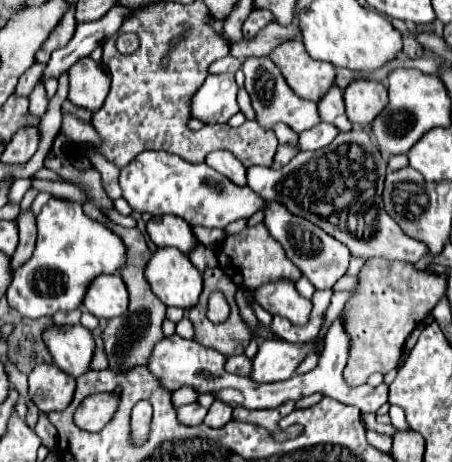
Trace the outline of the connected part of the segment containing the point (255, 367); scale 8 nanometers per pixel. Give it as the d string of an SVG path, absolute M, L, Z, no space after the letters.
M266 339L252 359L250 379L258 383L286 381L310 351L316 351L316 341L288 343L282 339Z

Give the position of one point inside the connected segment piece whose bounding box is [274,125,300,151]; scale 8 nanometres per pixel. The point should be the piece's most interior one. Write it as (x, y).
(285, 136)

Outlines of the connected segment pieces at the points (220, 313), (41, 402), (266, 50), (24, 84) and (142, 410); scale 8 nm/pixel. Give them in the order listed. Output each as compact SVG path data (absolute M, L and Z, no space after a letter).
M214 291L210 293L210 299L208 299L208 319L212 323L222 323L228 319L230 313L230 307L226 301L226 297L220 293L220 291Z
M36 365L28 375L30 381L30 397L40 411L58 411L70 405L70 397L74 395L76 379L64 373L58 365Z
M292 23L288 27L282 25L266 25L264 29L260 29L252 39L242 39L230 45L230 55L244 61L248 57L266 57L274 51L274 47L278 47L282 41L292 39L298 33L298 23Z
M34 63L18 81L18 87L16 87L16 95L22 95L22 97L28 97L32 93L32 89L36 87L36 83L40 81L42 77L42 71L44 71L44 65L40 63Z
M140 401L132 409L131 442L135 446L142 445L149 437L152 409L148 401Z

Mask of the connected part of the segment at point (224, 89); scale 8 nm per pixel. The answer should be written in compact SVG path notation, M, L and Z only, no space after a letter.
M208 75L202 87L192 95L190 103L190 117L198 119L206 125L212 123L228 123L232 115L236 115L236 81L234 75Z

